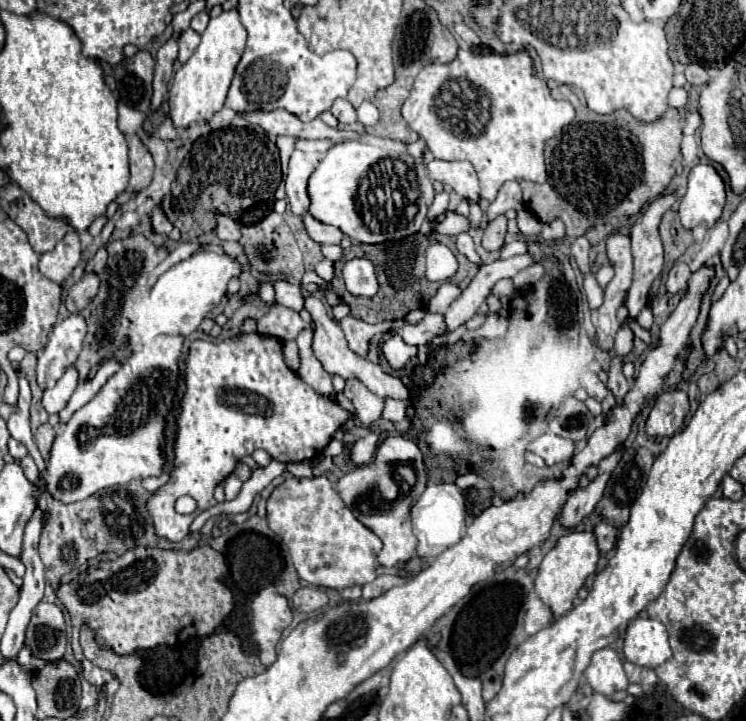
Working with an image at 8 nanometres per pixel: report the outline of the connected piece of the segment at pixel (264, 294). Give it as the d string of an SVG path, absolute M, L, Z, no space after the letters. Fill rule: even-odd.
M259 281L257 293L259 293L259 297L261 297L265 303L269 303L269 305L275 303L275 291L273 291L273 285L271 285L269 281Z

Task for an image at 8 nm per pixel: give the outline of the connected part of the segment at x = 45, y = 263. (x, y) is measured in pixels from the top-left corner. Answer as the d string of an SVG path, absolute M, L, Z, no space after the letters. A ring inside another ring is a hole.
M69 231L57 245L53 251L43 253L39 259L39 271L55 281L55 283L63 283L71 271L75 269L75 265L81 261L81 245L79 245L79 235L75 231Z

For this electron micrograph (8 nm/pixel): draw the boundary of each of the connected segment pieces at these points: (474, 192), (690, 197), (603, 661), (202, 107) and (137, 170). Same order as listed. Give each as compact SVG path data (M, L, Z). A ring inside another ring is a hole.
M433 159L427 165L427 175L435 181L451 185L457 195L465 199L479 201L479 181L473 165L469 161L443 161Z
M711 163L695 165L689 173L687 193L679 205L681 223L687 229L695 225L711 227L725 205L725 183Z
M611 647L595 651L595 655L591 657L591 665L585 669L585 679L593 687L593 691L601 695L613 695L627 689L629 685L621 657Z
M235 9L223 11L219 17L213 17L209 21L205 33L201 35L199 47L189 57L189 61L175 73L175 79L169 91L169 117L175 129L177 127L185 129L191 123L211 119L217 111L221 111L235 67L245 49L245 41L247 41L247 31L243 29Z
M127 135L127 143L129 143L131 179L129 179L129 185L125 191L137 193L137 191L145 189L153 179L153 159L137 135Z

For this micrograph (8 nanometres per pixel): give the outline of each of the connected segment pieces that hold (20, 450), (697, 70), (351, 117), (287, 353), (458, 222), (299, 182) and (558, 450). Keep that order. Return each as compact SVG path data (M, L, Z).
M9 439L9 455L11 455L13 459L23 459L25 455L29 455L29 451L27 451L27 447L25 447L21 441Z
M687 65L685 67L685 77L693 87L701 87L701 85L705 85L709 81L707 71L701 65Z
M347 99L335 101L335 105L331 107L331 113L339 119L339 123L355 123L357 121L355 109L353 109L353 105Z
M283 349L283 359L285 359L285 363L287 363L287 367L291 371L297 371L299 369L299 363L301 363L299 349Z
M451 209L443 211L441 215L443 215L443 221L439 221L437 217L435 217L433 221L427 221L429 227L431 227L435 233L443 233L443 235L459 235L459 233L467 231L469 223L467 223L467 219L465 219L463 215L451 211Z
M293 151L287 167L287 201L295 215L303 215L309 205L307 197L307 179L315 171L315 165L303 151Z
M545 433L545 435L537 437L535 441L531 441L529 451L543 457L547 465L555 465L555 463L567 461L575 453L575 445L571 439L565 439L565 437L553 435L553 433Z

